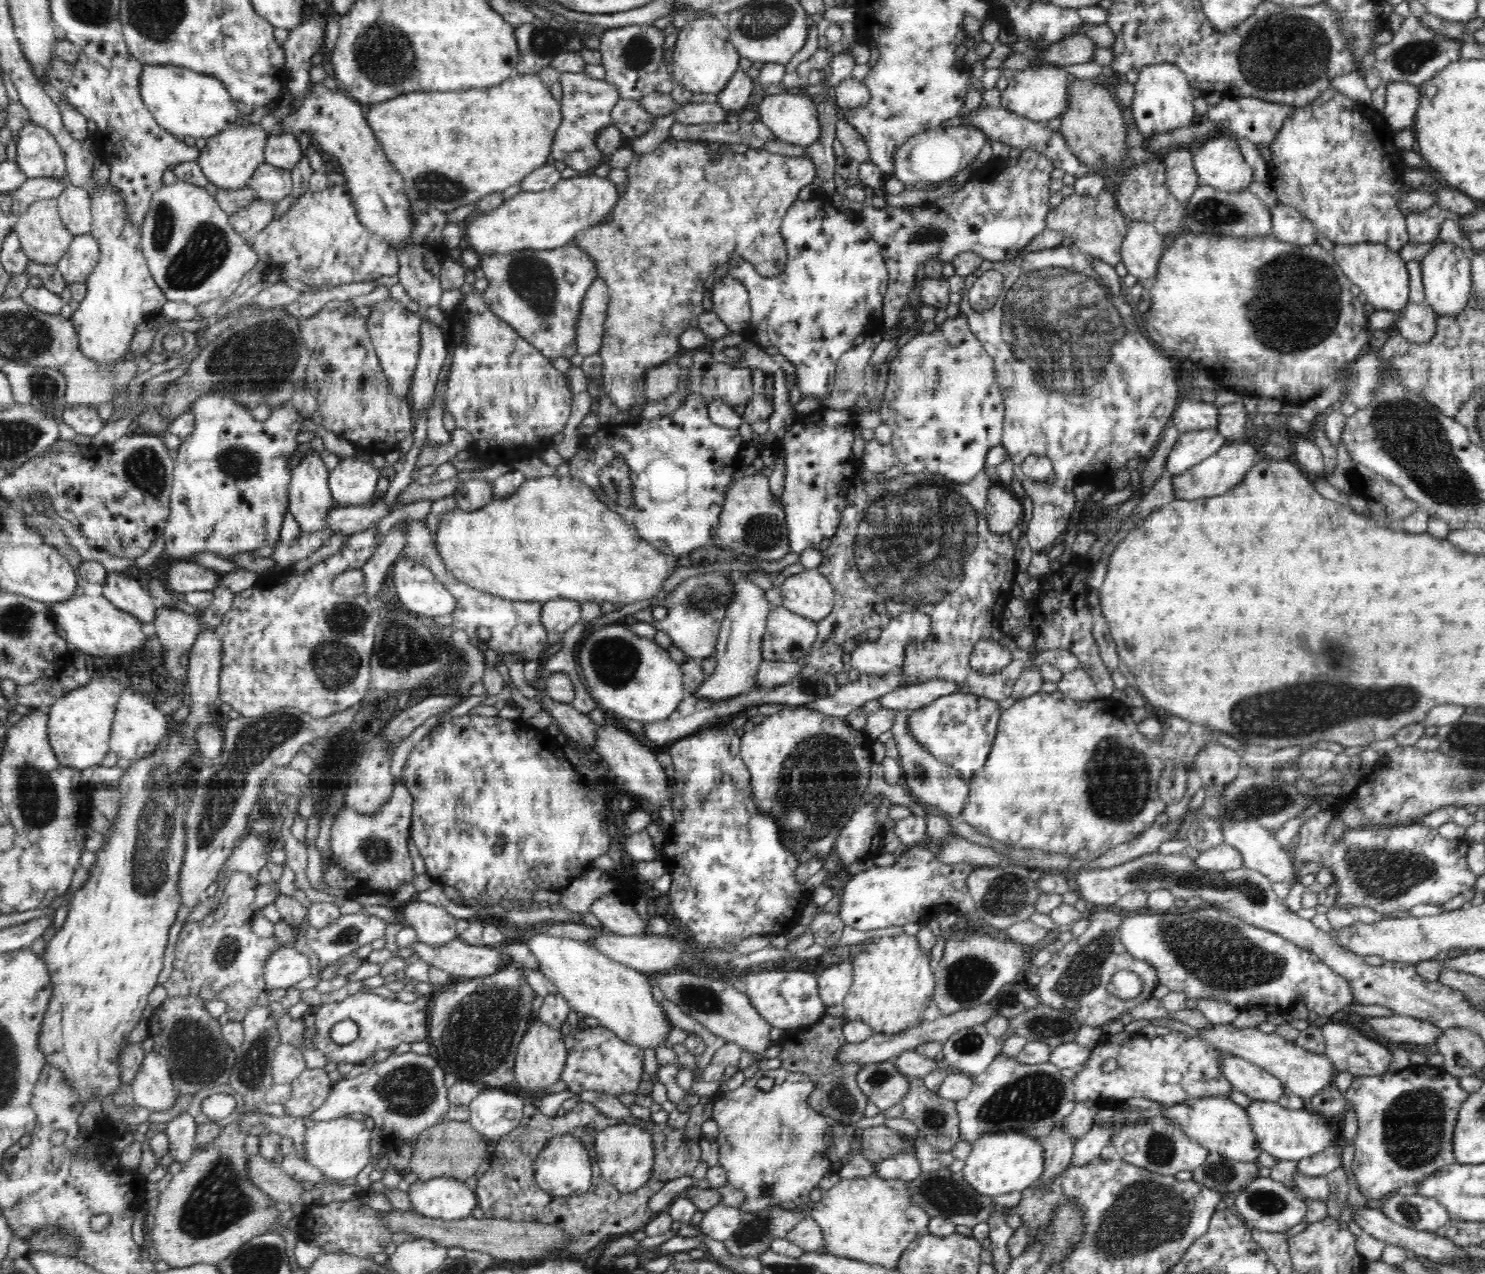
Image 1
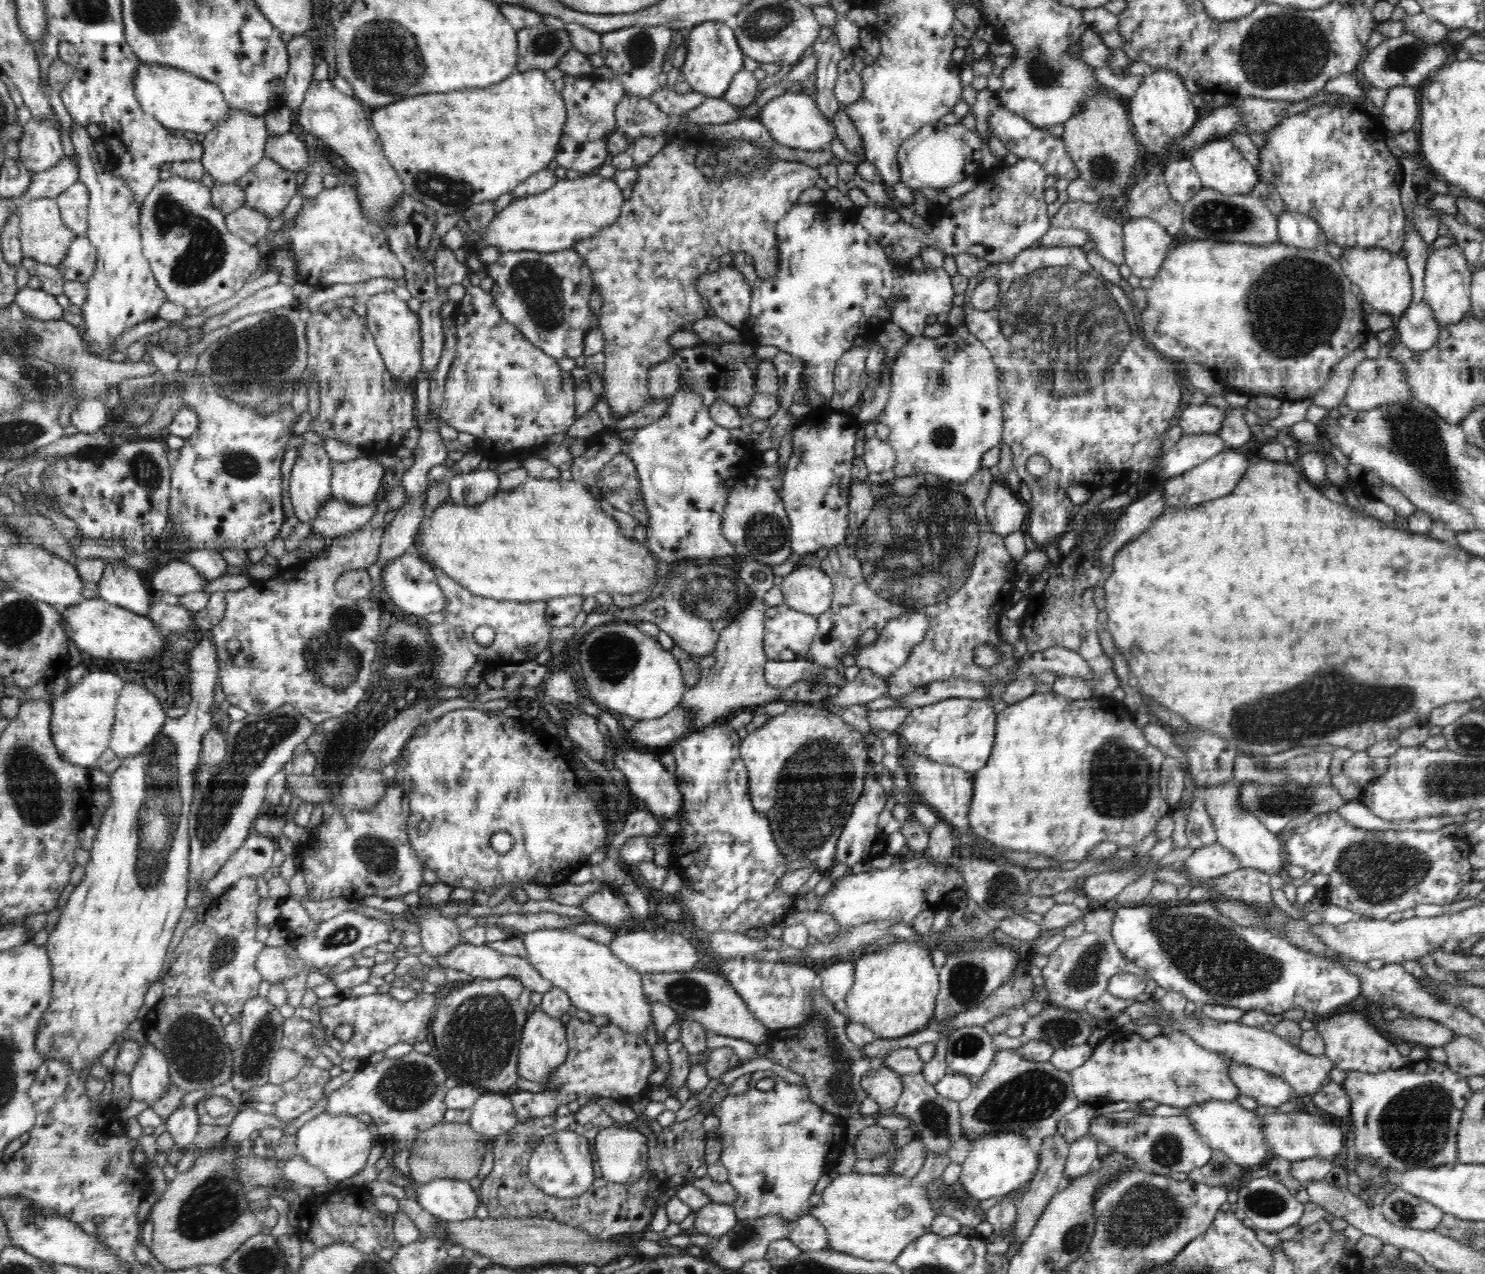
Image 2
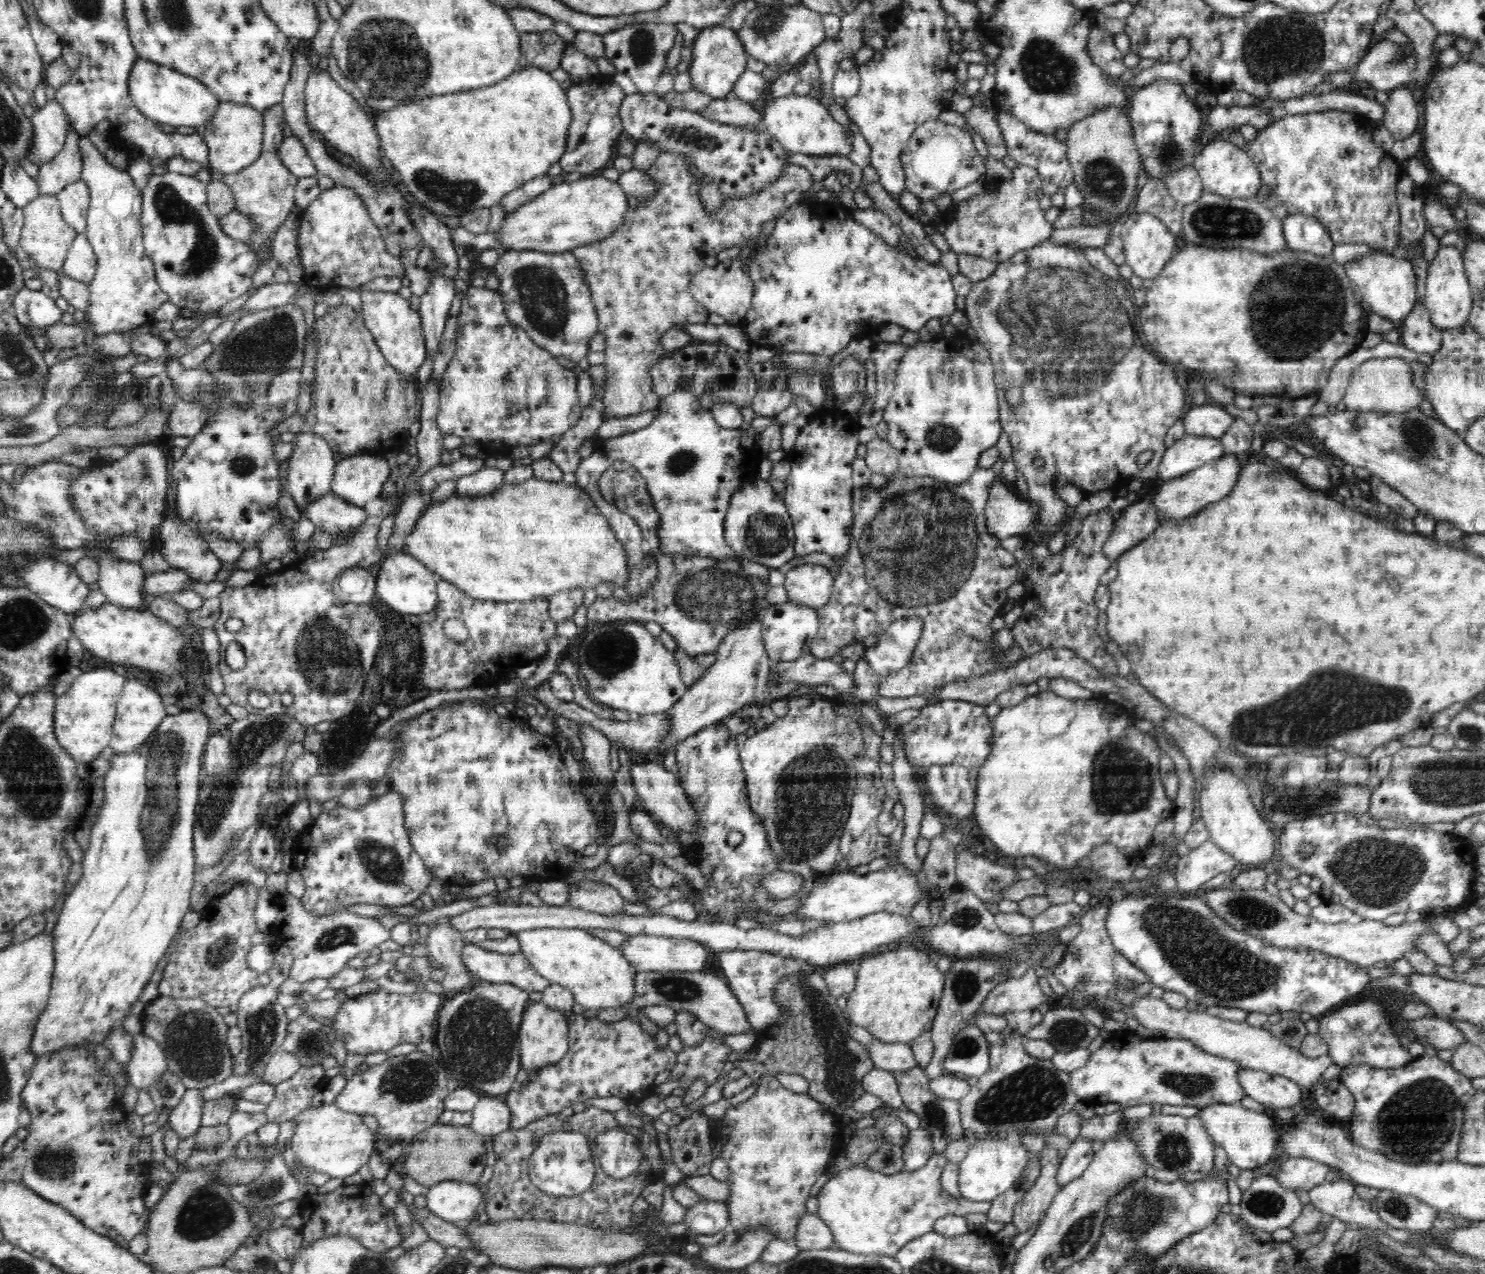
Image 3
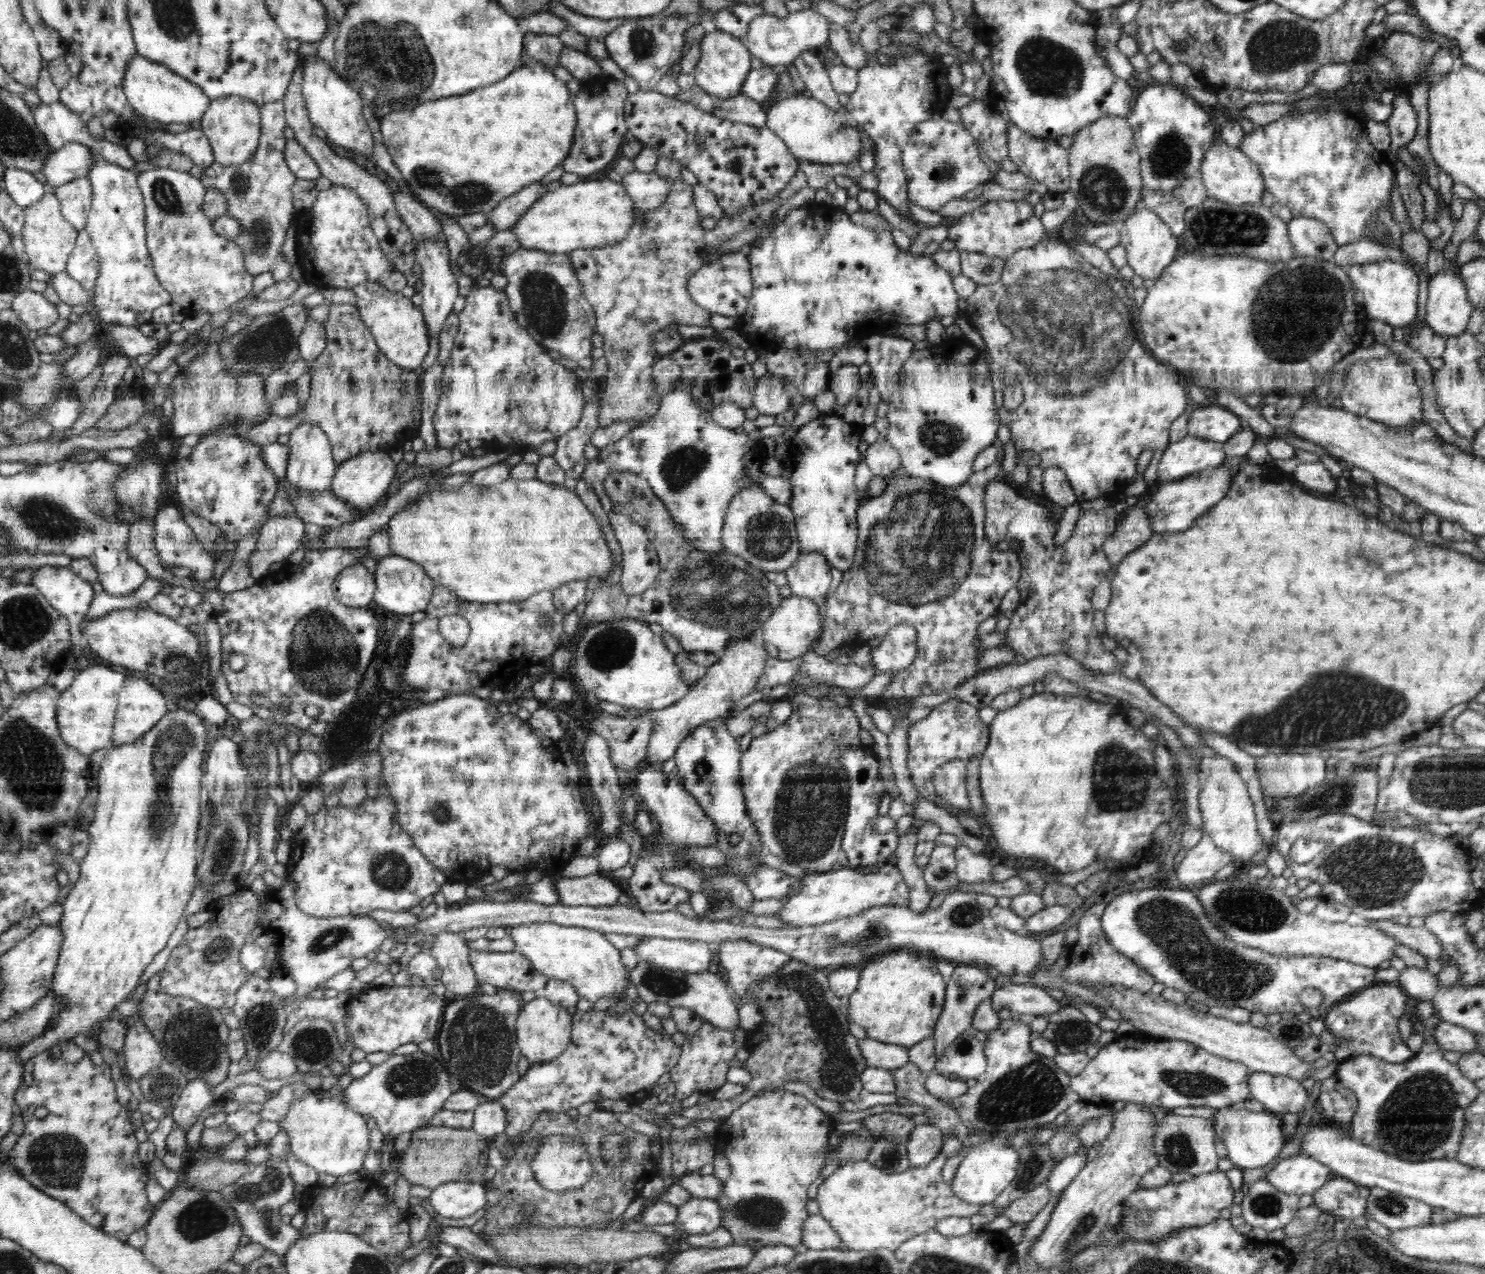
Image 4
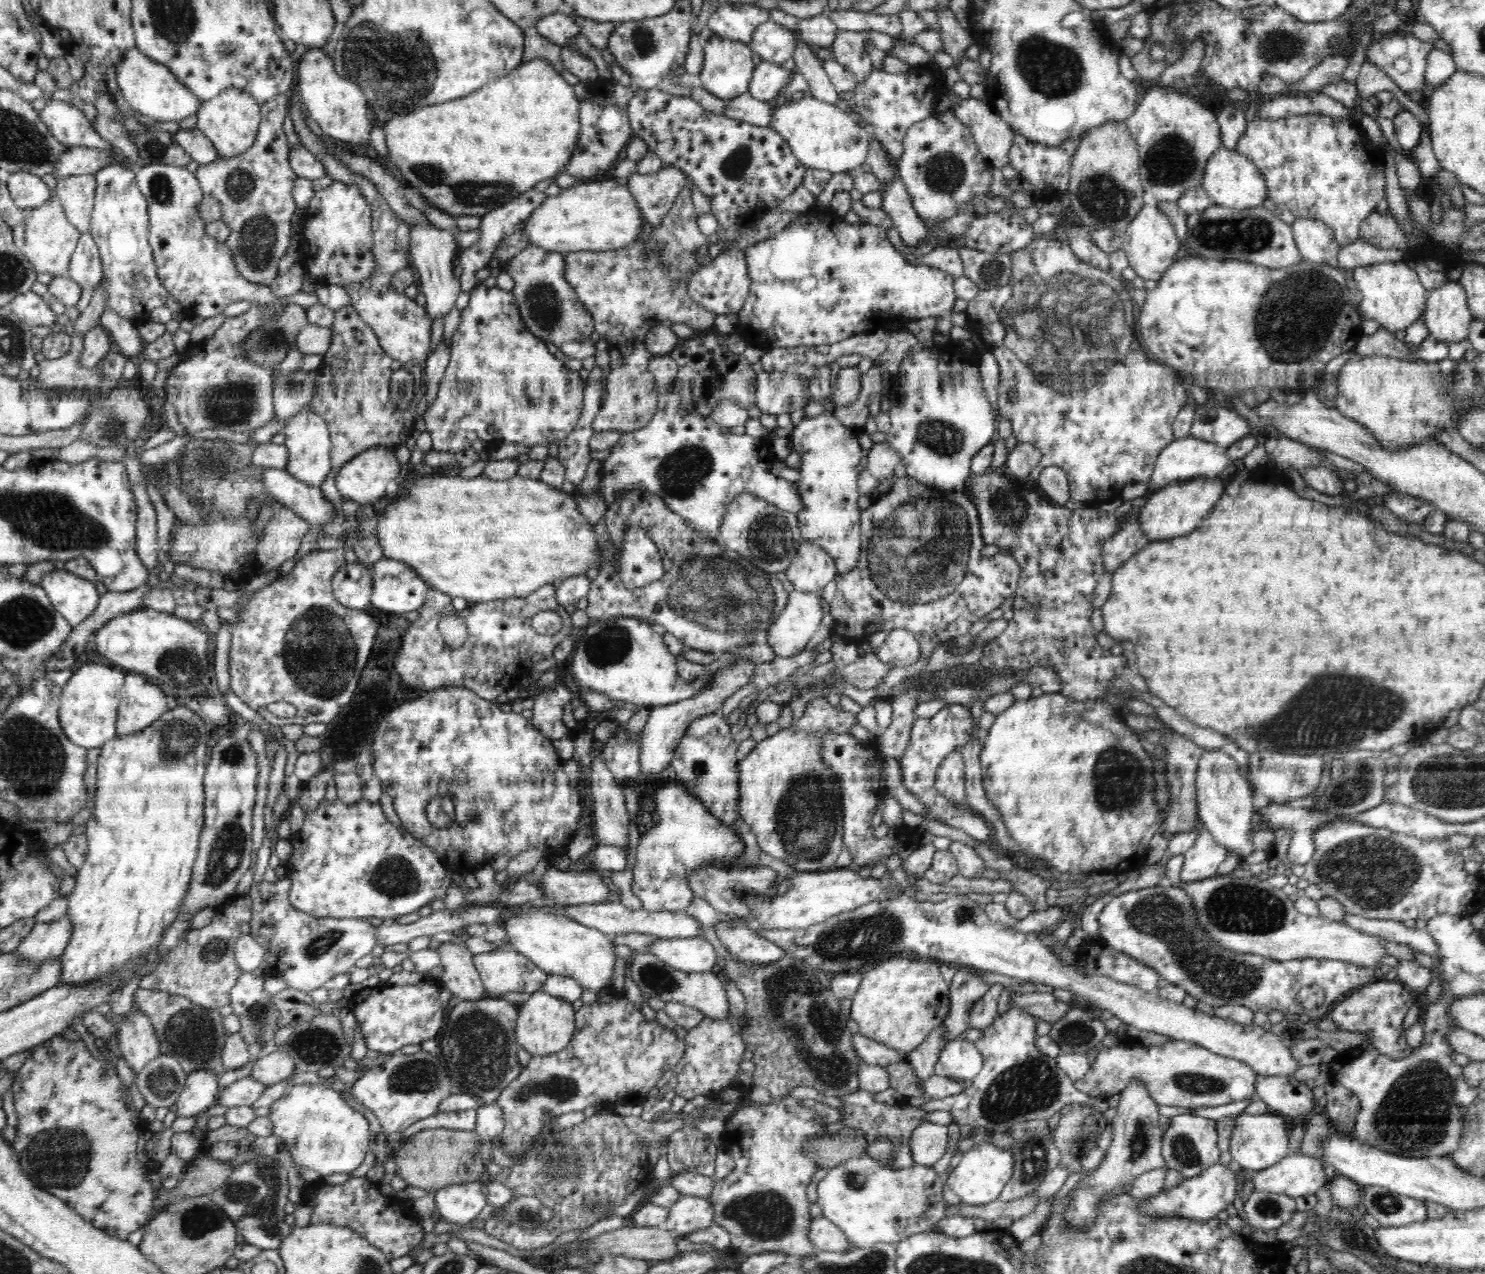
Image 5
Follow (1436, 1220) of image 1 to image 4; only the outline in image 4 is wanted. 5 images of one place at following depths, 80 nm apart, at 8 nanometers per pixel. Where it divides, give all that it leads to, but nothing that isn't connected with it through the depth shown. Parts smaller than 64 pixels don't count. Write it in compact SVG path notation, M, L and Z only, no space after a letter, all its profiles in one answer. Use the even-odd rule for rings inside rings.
M1370 1187L1370 1195L1366 1199L1369 1216L1390 1230L1430 1224L1432 1208L1421 1200L1378 1187Z

